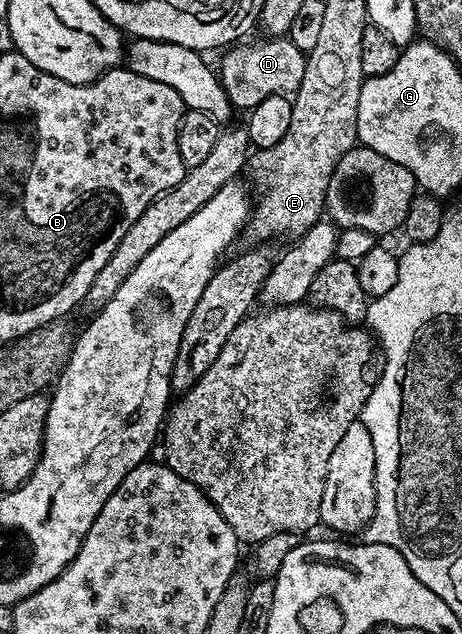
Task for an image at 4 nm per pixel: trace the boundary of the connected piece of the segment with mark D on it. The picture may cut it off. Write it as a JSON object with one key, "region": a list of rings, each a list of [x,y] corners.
{"region":[[[262,38],[255,40],[252,44],[248,42],[239,42],[234,46],[228,47],[222,53],[223,61],[217,64],[217,75],[220,83],[223,84],[225,94],[229,102],[236,108],[250,110],[256,108],[265,98],[270,96],[294,97],[295,91],[301,86],[301,78],[305,78],[305,66],[307,58],[302,50],[294,45],[294,42],[288,38]]]}

